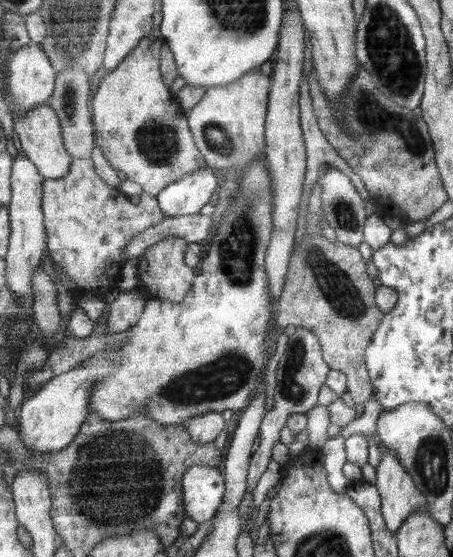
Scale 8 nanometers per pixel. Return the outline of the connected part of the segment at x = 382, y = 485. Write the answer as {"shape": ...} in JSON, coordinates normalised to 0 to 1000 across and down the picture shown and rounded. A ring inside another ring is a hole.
{"shape":[[[841,808],[841,822],[828,840],[830,883],[850,946],[874,959],[892,932],[914,917],[940,917],[936,890],[914,876],[909,858],[896,851],[892,838],[874,819],[857,808]]]}

